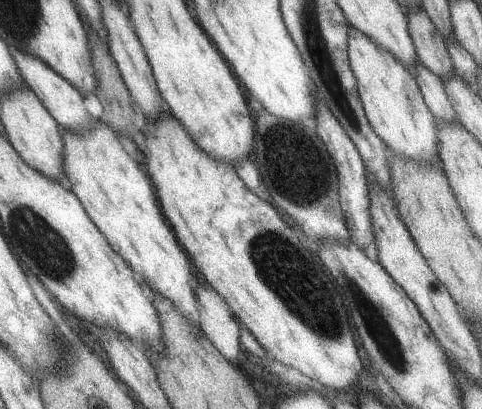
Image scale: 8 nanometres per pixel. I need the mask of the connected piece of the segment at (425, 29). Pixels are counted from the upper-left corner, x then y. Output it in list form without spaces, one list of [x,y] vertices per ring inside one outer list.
[[[422,7],[404,8],[408,30],[415,46],[417,60],[441,80],[452,72],[452,63],[445,40]]]

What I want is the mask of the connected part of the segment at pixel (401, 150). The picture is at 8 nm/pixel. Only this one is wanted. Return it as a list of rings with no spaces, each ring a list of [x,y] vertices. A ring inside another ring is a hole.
[[[350,26],[347,57],[369,125],[387,144],[389,152],[430,163],[443,172],[438,154],[436,120],[424,102],[414,74],[390,51],[375,45],[361,30]]]

